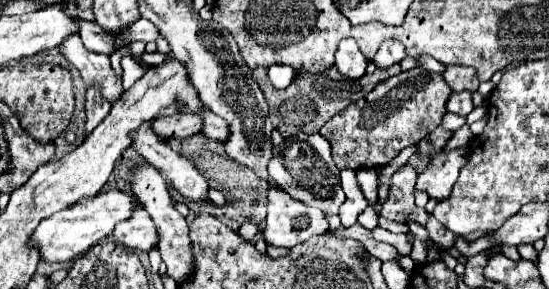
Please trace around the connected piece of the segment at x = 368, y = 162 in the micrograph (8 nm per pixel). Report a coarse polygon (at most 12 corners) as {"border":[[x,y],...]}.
{"border":[[404,70],[320,134],[342,168],[378,168],[442,120],[442,74]]}

